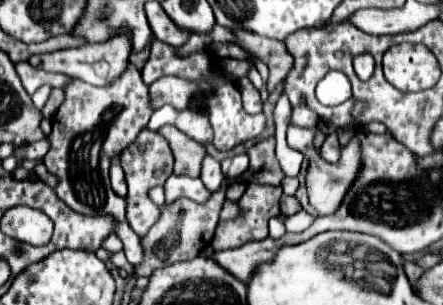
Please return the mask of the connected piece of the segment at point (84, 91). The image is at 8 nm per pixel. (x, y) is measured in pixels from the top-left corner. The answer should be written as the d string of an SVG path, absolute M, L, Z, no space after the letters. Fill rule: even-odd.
M128 62L122 78L116 78L112 86L92 86L80 82L78 78L64 86L64 102L52 118L52 132L48 136L50 150L44 156L48 172L60 178L56 194L64 200L74 212L84 216L104 216L110 214L116 218L116 236L124 244L124 254L130 264L142 262L142 246L138 234L128 226L126 220L126 200L116 196L110 188L108 168L112 156L124 150L130 142L136 140L136 134L148 124L152 116L148 86L142 80L140 70Z

